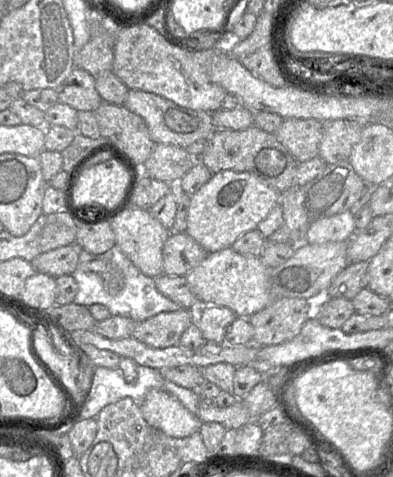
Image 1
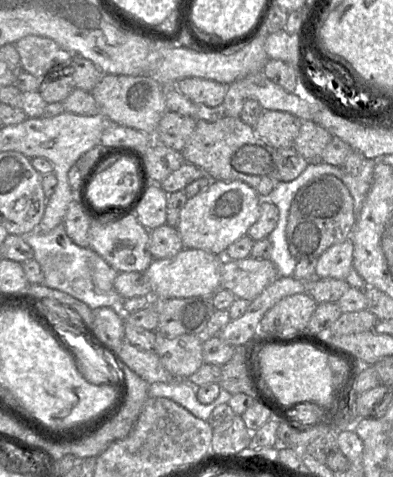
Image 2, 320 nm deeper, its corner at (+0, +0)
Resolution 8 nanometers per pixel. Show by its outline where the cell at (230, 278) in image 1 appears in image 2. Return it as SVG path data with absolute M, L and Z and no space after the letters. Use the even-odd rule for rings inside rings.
M183 248L171 258L153 259L145 271L152 287L150 297L177 299L214 295L220 288L220 266L223 258L204 250Z

